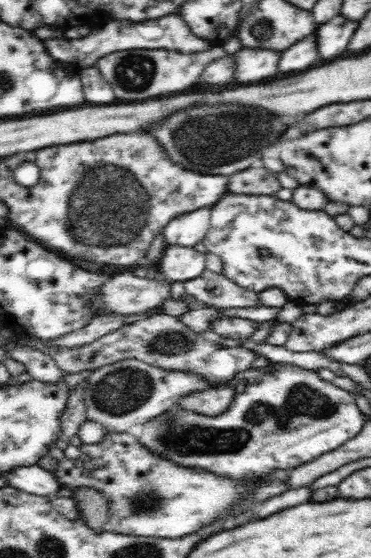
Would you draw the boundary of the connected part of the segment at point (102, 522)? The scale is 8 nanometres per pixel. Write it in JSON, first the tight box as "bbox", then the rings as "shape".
{"bbox":[72,489,108,532],"shape":[[[77,489],[72,498],[77,504],[80,519],[96,532],[107,528],[108,503],[105,497],[93,489]]]}

